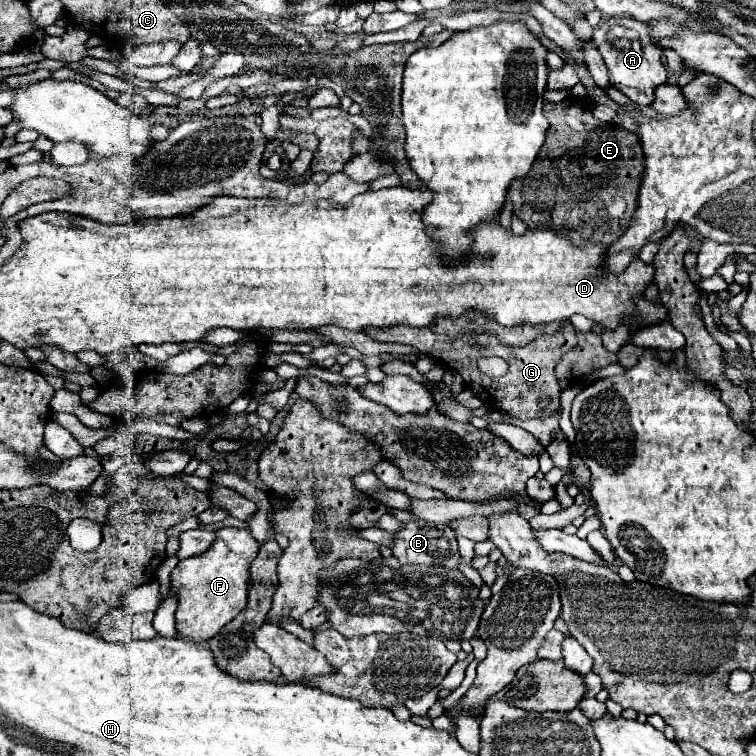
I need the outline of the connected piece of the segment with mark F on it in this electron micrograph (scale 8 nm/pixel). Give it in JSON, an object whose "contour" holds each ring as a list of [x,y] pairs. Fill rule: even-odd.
{"contour":[[[221,528],[211,548],[199,556],[181,560],[171,572],[171,590],[177,594],[177,632],[195,642],[211,640],[227,622],[247,606],[249,566],[257,558],[259,544],[249,530]]]}

